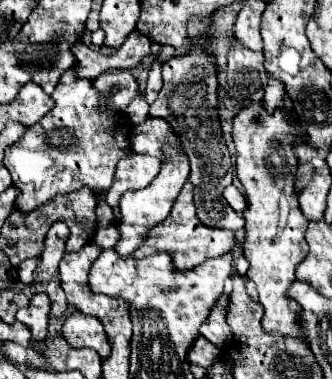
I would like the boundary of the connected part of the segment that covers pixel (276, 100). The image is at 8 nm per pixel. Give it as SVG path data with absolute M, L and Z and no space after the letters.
M269 79L269 85L265 89L265 107L267 111L275 111L277 107L283 107L283 97L285 97L285 87L281 81L273 81Z

